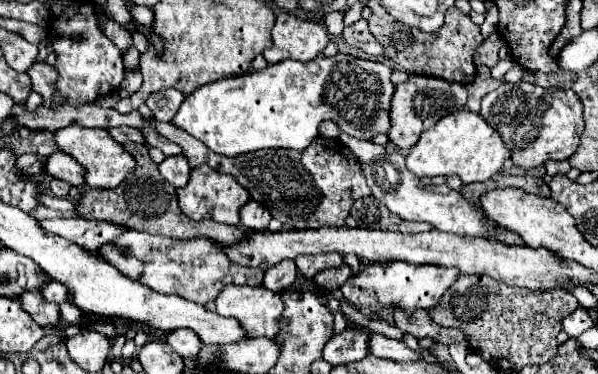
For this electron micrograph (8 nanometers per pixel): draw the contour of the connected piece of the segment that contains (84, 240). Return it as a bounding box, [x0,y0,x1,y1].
[38,216,126,252]

